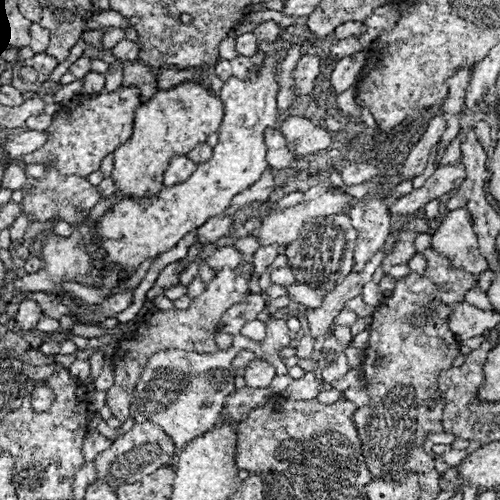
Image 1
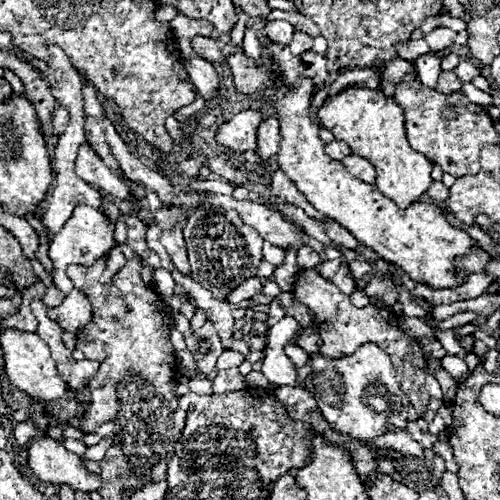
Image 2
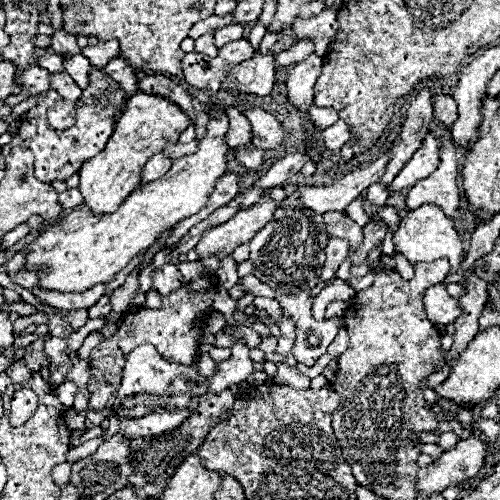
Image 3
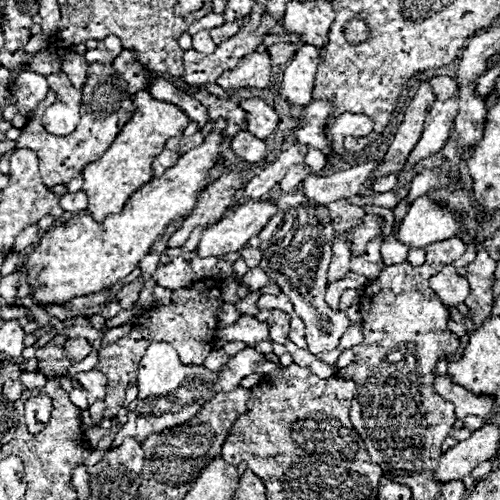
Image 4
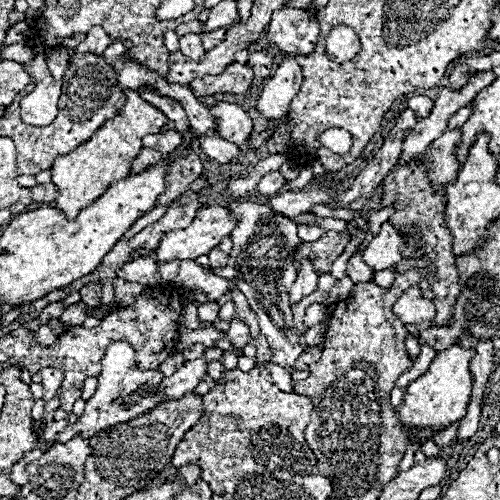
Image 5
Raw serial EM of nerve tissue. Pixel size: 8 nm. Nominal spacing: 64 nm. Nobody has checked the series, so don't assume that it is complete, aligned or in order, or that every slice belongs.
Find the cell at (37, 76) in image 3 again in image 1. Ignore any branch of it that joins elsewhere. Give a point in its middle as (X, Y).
(80, 69)

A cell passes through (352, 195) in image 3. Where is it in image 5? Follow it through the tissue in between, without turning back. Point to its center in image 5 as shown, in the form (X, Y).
(288, 203)

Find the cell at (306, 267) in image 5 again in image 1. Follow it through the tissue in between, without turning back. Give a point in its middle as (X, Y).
(369, 217)

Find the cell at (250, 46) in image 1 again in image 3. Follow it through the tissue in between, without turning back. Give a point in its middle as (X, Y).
(205, 45)

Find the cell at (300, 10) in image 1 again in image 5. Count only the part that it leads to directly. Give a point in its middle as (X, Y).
(224, 16)

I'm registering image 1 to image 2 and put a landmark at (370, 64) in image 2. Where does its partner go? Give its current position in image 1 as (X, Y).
(173, 66)

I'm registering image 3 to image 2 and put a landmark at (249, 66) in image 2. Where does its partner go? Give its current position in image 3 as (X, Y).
(260, 65)

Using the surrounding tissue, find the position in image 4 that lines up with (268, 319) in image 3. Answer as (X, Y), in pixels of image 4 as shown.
(281, 310)

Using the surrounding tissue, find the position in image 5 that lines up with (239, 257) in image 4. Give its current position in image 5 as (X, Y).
(207, 260)

